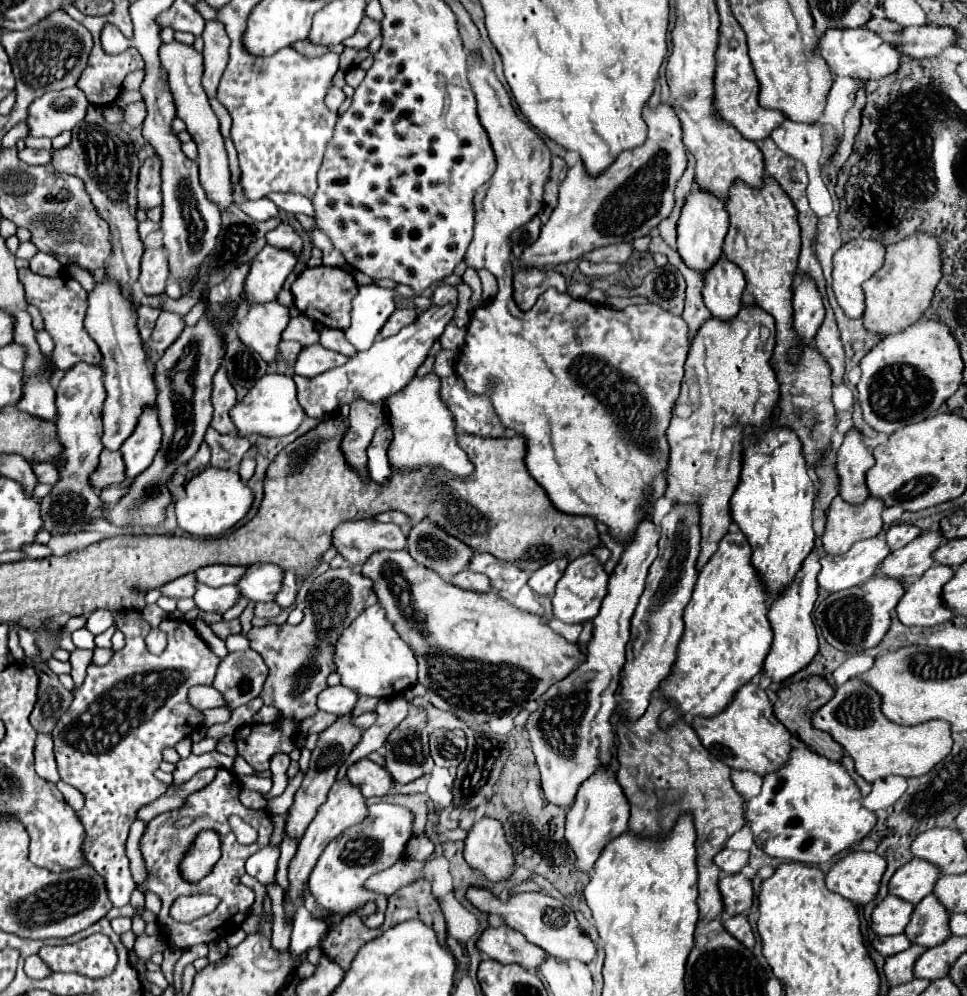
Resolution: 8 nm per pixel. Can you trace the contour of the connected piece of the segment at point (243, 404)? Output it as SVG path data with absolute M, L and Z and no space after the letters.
M264 374L250 390L248 394L230 410L230 418L236 426L238 436L264 436L264 438L276 438L286 436L294 432L302 420L304 410L300 408L296 400L296 384L286 374Z

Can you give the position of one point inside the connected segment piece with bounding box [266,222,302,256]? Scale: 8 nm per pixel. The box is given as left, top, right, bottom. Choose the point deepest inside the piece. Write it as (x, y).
(284, 235)

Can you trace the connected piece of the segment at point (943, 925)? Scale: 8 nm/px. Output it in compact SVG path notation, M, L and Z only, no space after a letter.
M930 894L916 904L912 920L906 926L906 936L914 944L920 944L926 948L938 946L950 936L948 916L950 916L948 910L944 910L944 906L936 902L936 896Z

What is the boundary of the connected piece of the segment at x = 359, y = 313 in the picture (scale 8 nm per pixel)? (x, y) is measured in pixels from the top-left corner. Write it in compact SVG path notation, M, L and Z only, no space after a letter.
M376 284L358 290L358 296L352 300L352 322L344 330L344 336L358 350L368 350L388 316L396 310L396 292L378 288Z

